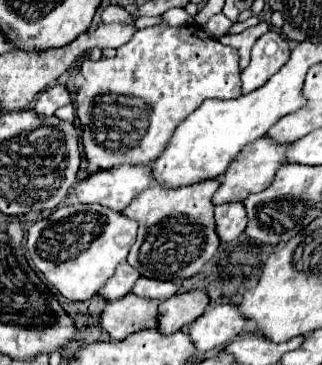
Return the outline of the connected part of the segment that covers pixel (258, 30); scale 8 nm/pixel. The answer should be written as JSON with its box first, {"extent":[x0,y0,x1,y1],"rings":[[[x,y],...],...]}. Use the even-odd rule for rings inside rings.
{"extent":[219,21,271,69],"rings":[[[259,21],[257,25],[247,27],[243,33],[237,33],[237,35],[223,35],[219,41],[221,41],[223,45],[235,47],[235,49],[239,51],[239,55],[241,55],[239,67],[245,69],[245,67],[249,65],[249,53],[251,53],[253,43],[255,43],[263,33],[267,33],[269,29],[271,29],[271,25],[269,25],[267,21]]]}

